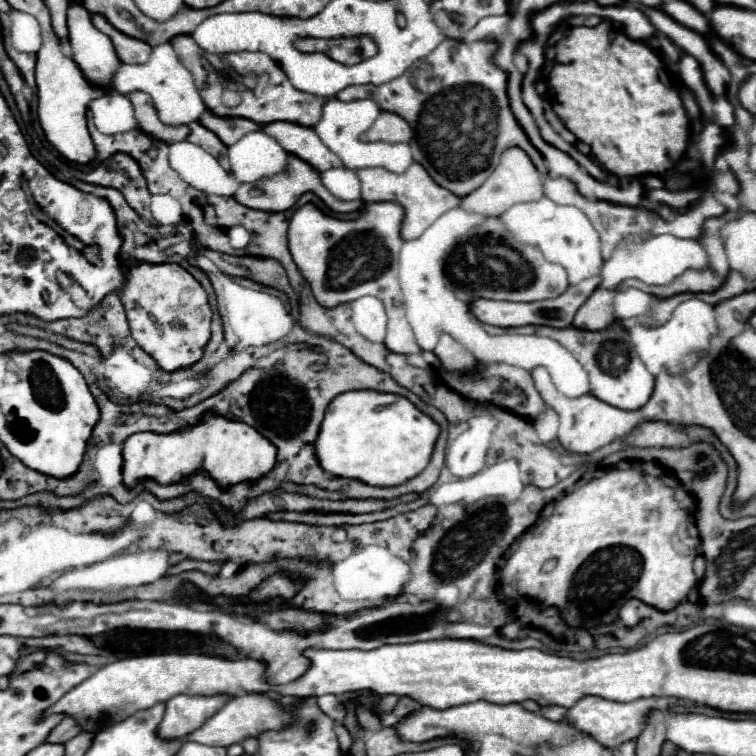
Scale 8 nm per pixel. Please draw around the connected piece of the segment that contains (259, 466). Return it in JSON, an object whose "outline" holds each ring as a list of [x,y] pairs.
{"outline":[[[207,414],[199,424],[189,430],[159,436],[153,432],[131,434],[123,444],[123,484],[133,488],[139,480],[155,480],[159,484],[185,482],[197,472],[207,474],[221,490],[233,484],[257,482],[267,476],[275,466],[275,446],[259,436],[255,428]]]}

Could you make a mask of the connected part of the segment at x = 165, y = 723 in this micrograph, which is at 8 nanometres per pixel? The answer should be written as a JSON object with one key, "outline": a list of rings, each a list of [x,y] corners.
{"outline":[[[175,696],[165,706],[165,716],[157,726],[161,740],[187,740],[189,734],[199,730],[215,712],[223,708],[229,698],[225,696]]]}

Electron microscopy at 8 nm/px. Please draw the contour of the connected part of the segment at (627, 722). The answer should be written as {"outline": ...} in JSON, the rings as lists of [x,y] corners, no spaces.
{"outline":[[[585,696],[583,700],[579,700],[569,712],[567,712],[567,718],[565,722],[575,726],[577,730],[593,736],[597,742],[601,742],[603,746],[607,748],[615,748],[617,744],[621,742],[627,742],[627,740],[635,740],[643,728],[647,726],[647,718],[649,714],[657,708],[657,700],[659,698],[639,698],[639,700],[633,700],[633,702],[627,702],[627,704],[621,704],[621,702],[611,702],[611,700],[603,700],[603,698],[597,698],[597,696]]]}

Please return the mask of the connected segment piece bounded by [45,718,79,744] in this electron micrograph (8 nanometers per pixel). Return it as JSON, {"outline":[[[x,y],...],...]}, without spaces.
{"outline":[[[63,718],[63,720],[49,732],[49,736],[47,736],[45,742],[49,742],[49,744],[65,744],[65,742],[69,742],[73,736],[77,736],[77,734],[79,734],[79,732],[75,732],[75,724],[71,724],[71,720]]]}

